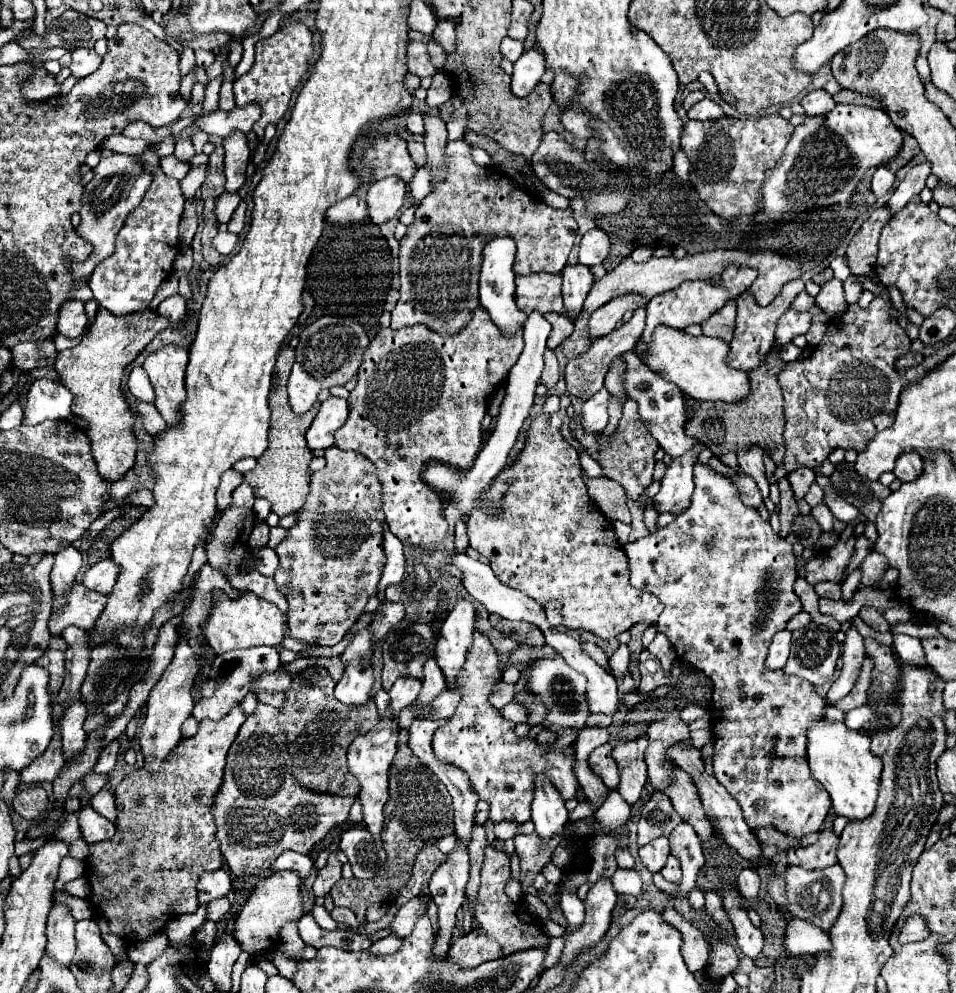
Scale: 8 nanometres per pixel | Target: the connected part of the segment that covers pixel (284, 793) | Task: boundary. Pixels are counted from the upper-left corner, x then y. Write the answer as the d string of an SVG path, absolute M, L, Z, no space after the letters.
M259 703L257 709L241 725L239 735L227 753L223 785L215 797L215 823L217 837L221 841L221 853L235 877L259 877L267 871L267 865L271 865L271 861L275 861L275 857L279 857L279 853L287 849L295 849L297 853L309 853L315 843L319 843L333 827L341 825L347 819L351 805L357 801L357 797L313 793L295 783L289 767L291 759L287 753L285 735L277 725L277 709Z

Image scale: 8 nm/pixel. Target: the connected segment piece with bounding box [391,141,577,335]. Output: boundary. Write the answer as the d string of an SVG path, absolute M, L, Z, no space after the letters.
M449 141L445 155L449 167L445 183L437 185L437 189L417 205L415 221L407 227L407 233L401 239L401 251L399 251L401 299L391 311L393 329L411 327L415 323L423 323L443 335L451 335L457 333L457 329L463 329L469 323L471 313L479 307L479 265L481 265L483 241L487 237L495 235L513 237L517 243L515 273L529 275L535 271L561 273L577 235L577 223L573 219L571 209L549 207L535 195L527 193L523 187L515 185L507 177L507 173L495 167L475 165L469 153L469 143Z

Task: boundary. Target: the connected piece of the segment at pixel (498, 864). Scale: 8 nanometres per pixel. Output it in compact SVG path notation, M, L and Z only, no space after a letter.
M487 845L485 861L481 867L481 887L477 893L477 909L475 909L477 927L473 931L469 931L467 935L459 937L457 941L453 941L453 945L447 953L447 961L451 961L453 965L457 965L461 969L473 969L485 961L501 959L515 951L523 951L523 949L529 949L535 945L549 943L549 937L543 933L539 919L529 915L523 903L513 903L505 895L503 889L505 889L505 883L509 881L509 875L511 875L509 855L495 849L493 845Z

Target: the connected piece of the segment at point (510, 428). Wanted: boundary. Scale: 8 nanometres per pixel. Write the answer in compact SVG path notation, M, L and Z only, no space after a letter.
M533 311L525 321L525 335L523 335L525 349L519 355L513 369L509 371L509 375L507 375L507 385L505 385L507 395L505 395L501 411L499 411L497 427L491 433L491 437L487 439L487 443L483 445L483 449L477 455L473 467L467 469L467 471L459 471L459 469L453 469L453 467L435 463L435 461L425 465L423 479L427 481L427 485L433 487L437 493L441 493L445 497L445 501L453 503L461 513L469 513L477 505L479 497L491 485L495 475L505 467L505 461L507 461L507 457L509 457L509 453L511 453L511 449L513 449L513 445L517 441L517 435L521 431L523 421L529 417L529 409L531 409L533 399L535 399L535 387L537 387L537 381L539 381L539 377L543 373L543 353L547 349L549 333L551 333L551 323L545 319L543 313Z

